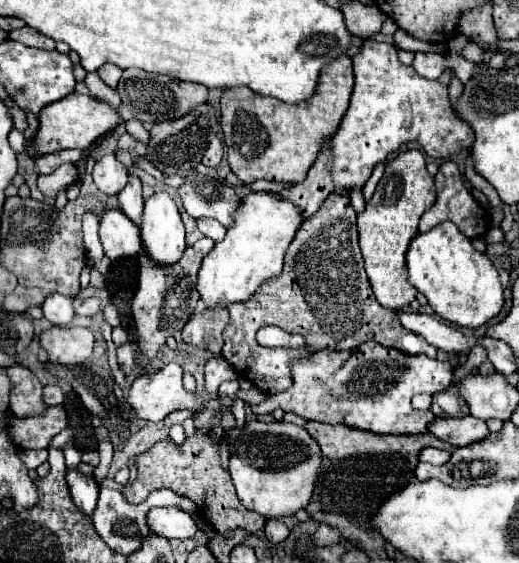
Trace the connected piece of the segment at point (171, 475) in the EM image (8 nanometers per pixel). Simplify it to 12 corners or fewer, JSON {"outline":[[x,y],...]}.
{"outline":[[196,432],[136,456],[130,504],[168,488],[220,534],[256,534],[266,518],[240,504],[218,442]]}

